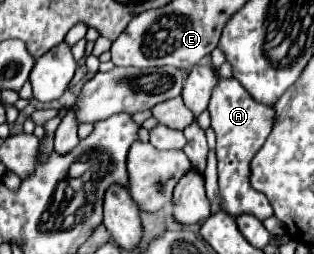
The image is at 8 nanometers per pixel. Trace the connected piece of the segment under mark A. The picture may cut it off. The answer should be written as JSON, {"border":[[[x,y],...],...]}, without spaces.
{"border":[[[212,65],[218,77],[218,85],[214,87],[208,111],[212,117],[212,129],[216,133],[216,157],[218,157],[218,191],[222,197],[222,211],[232,217],[242,213],[254,213],[258,219],[266,219],[272,215],[270,203],[262,193],[258,193],[250,185],[250,161],[264,145],[266,137],[274,127],[274,109],[262,103],[256,103],[250,93],[236,79],[222,79],[218,69]]]}

